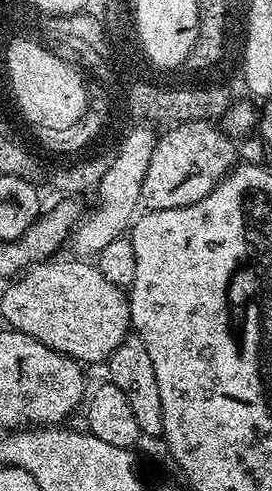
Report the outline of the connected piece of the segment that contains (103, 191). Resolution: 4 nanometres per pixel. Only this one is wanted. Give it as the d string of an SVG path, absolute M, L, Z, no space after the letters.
M129 128L123 136L124 141L121 142L120 149L115 149L113 164L94 189L96 201L93 202L92 209L89 212L87 209L81 215L75 230L72 231L70 248L76 251L73 253L77 257L96 258L104 246L123 237L137 215L136 208L141 207L142 178L146 178L146 166L150 166L150 156L154 154L158 137L147 130L133 131Z

